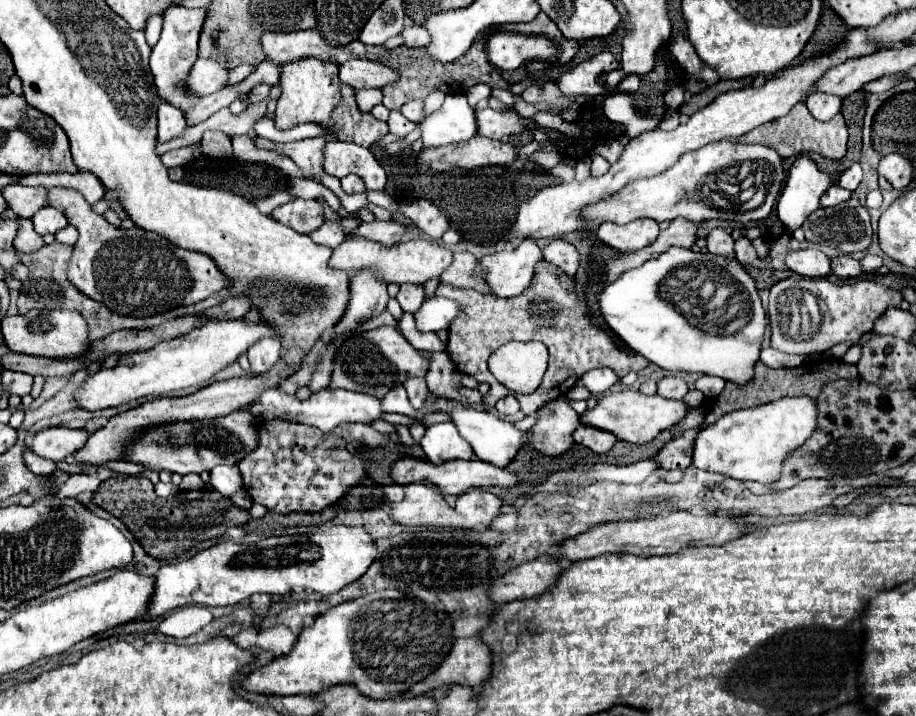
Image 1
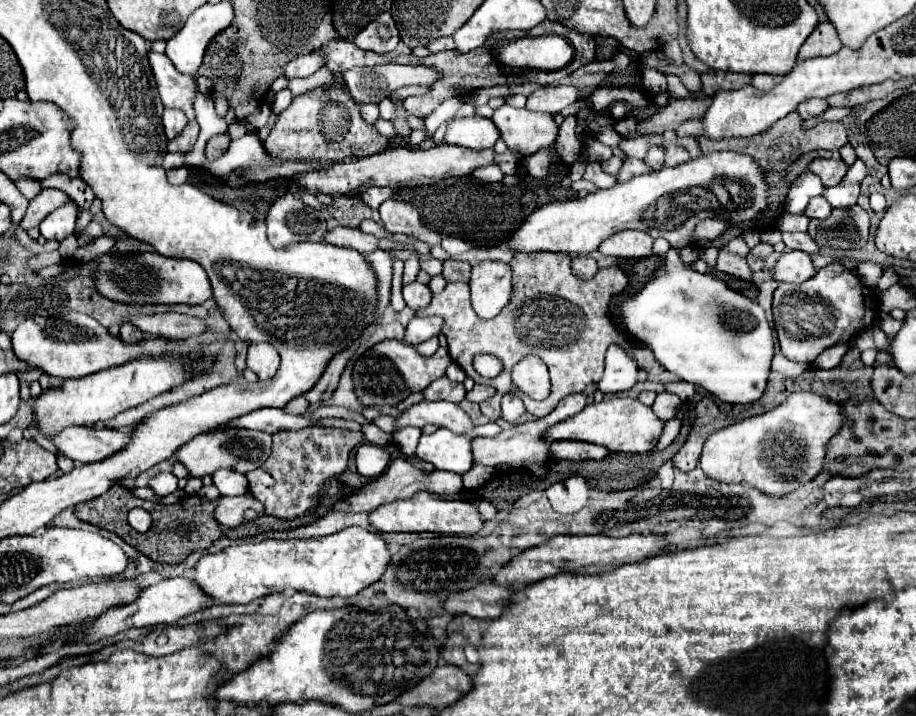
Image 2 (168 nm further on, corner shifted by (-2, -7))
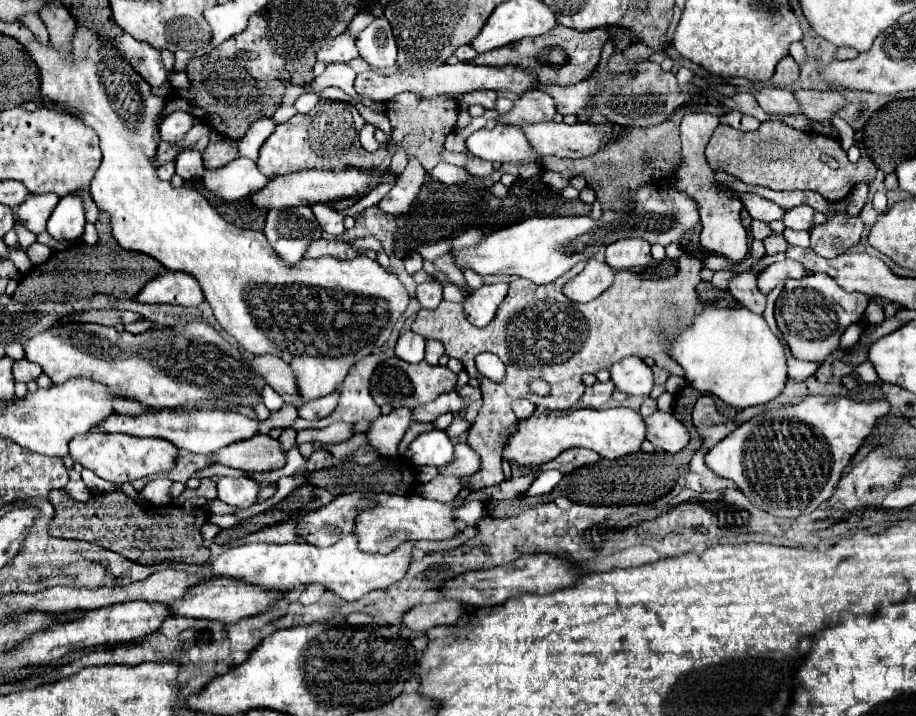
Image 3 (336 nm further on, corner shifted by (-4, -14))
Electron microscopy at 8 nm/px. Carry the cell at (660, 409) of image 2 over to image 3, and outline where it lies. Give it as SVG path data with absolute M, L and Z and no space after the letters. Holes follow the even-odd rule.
M656 410L652 416L644 418L646 426L648 426L648 440L658 448L658 450L664 450L664 452L670 452L670 454L676 454L678 450L682 450L690 436L684 428L682 422L678 422L672 412L662 412L662 410Z

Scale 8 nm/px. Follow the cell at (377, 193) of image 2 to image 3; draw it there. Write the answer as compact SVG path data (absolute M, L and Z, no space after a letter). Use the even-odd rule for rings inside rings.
M410 158L408 170L400 174L400 182L396 182L396 186L378 202L378 208L392 216L404 214L424 184L424 172L418 158Z

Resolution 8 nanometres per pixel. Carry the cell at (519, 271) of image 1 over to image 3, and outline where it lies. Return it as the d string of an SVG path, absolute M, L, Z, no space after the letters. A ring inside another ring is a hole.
M504 282L482 284L478 290L468 294L464 300L464 310L466 310L468 320L478 328L488 326L498 310L498 306L506 298L506 294L508 294L508 284L504 284Z

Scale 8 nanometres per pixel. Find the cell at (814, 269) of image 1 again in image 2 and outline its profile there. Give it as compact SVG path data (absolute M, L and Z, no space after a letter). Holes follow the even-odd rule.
M786 251L776 261L776 265L770 269L776 281L788 281L788 283L804 283L812 275L816 275L816 269L812 265L810 255L802 251Z

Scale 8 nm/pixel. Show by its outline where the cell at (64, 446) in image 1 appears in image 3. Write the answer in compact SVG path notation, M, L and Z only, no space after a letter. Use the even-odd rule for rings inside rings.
M86 432L78 434L70 440L70 458L84 468L92 470L96 476L110 480L110 482L130 482L136 478L152 476L164 470L170 470L176 456L178 448L170 444L168 440L160 438L136 438L128 434L106 434L106 432Z

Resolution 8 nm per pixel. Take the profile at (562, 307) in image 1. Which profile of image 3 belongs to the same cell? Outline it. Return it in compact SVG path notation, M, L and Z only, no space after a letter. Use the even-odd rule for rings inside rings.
M682 254L678 272L672 278L664 280L640 280L634 272L616 272L614 284L586 304L574 302L562 292L564 284L582 270L584 262L576 264L556 282L542 286L536 286L534 282L528 282L524 278L512 280L508 296L504 298L494 320L486 328L476 328L468 322L462 302L442 300L436 310L420 310L416 314L412 330L422 334L424 338L440 340L446 348L446 354L450 358L458 358L470 378L480 380L480 392L484 398L484 406L480 408L476 422L468 430L468 444L480 454L482 468L466 484L462 484L458 478L434 478L426 484L420 484L420 496L448 502L456 498L464 486L480 490L500 484L504 480L500 466L502 448L517 429L516 417L512 414L512 408L508 407L508 396L528 398L538 408L564 414L576 404L576 398L580 398L586 388L582 384L582 374L610 370L614 362L626 356L652 358L658 368L678 376L684 374L680 366L676 366L676 362L668 358L668 352L664 350L664 338L656 334L656 314L660 306L672 302L682 304L688 314L694 312L694 308L698 306L696 286L700 284L702 262L690 254ZM480 352L492 352L500 356L500 360L506 364L506 380L502 384L486 380L478 374L474 366L474 356ZM528 378L544 378L550 384L552 394L548 398L538 398L530 394Z

